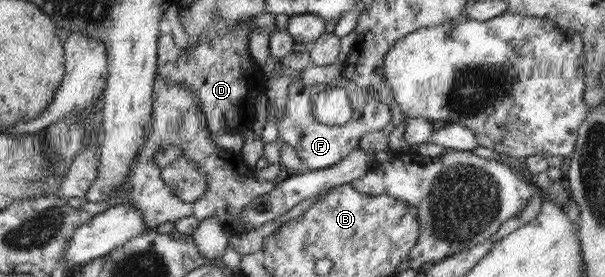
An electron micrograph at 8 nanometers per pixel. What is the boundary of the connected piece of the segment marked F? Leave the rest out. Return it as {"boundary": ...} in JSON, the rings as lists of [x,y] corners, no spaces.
{"boundary":[[[343,75],[326,85],[327,88],[344,88],[348,91],[352,117],[344,126],[325,126],[317,122],[313,114],[313,98],[322,86],[304,86],[303,82],[294,80],[289,84],[286,111],[278,124],[279,139],[291,146],[300,155],[308,170],[330,169],[338,164],[345,156],[359,148],[359,142],[364,135],[386,128],[390,125],[391,109],[388,104],[380,102],[376,90],[368,90],[355,82],[344,78]]]}

